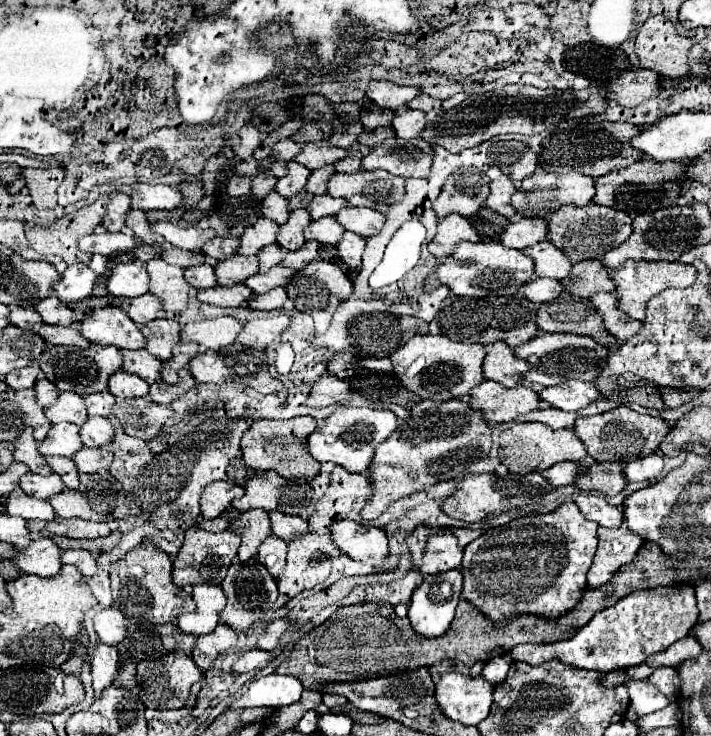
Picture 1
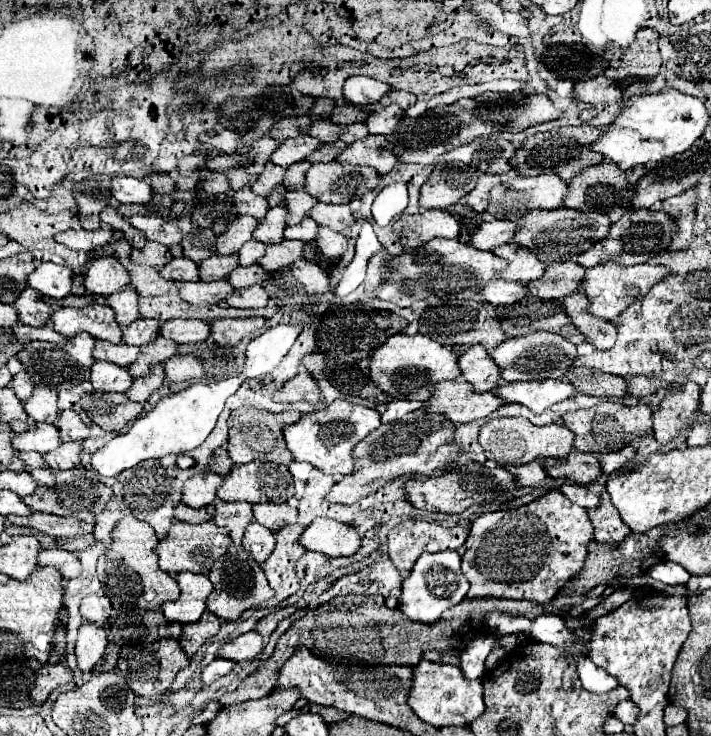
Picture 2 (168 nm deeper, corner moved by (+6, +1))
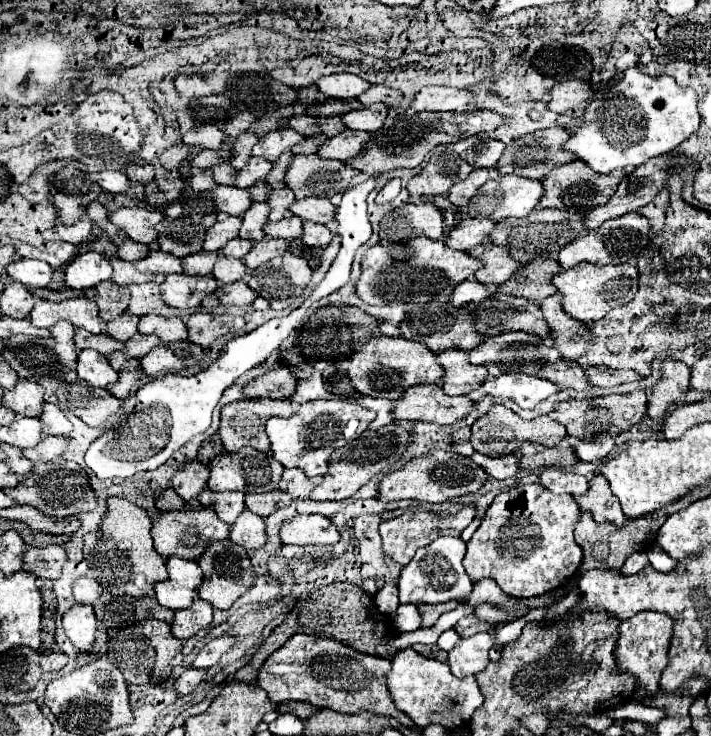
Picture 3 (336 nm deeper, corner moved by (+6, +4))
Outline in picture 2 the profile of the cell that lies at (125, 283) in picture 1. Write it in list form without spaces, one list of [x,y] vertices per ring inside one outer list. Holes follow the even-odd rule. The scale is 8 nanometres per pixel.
[[[114,256],[94,258],[84,272],[84,286],[92,294],[108,296],[128,286],[128,272]]]

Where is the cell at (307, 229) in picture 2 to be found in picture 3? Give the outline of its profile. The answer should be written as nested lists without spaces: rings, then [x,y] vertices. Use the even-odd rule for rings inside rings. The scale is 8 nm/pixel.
[[[290,215],[290,217],[284,217],[282,221],[278,221],[278,223],[268,223],[266,227],[264,227],[264,231],[266,231],[266,235],[270,235],[270,237],[282,237],[282,239],[288,239],[288,241],[292,241],[292,239],[298,239],[300,235],[302,235],[302,219],[300,217],[296,217],[296,215]]]

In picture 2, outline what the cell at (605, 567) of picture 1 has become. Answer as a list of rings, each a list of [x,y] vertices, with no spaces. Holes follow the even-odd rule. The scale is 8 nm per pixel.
[[[602,500],[598,508],[588,510],[594,524],[594,540],[616,544],[630,534],[630,528],[622,522],[618,510],[610,500]]]

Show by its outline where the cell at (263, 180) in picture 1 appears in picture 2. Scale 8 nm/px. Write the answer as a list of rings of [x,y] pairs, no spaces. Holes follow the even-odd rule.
[[[234,170],[234,172],[228,172],[226,178],[228,178],[232,190],[240,190],[240,188],[250,186],[252,182],[256,182],[256,176],[250,176],[246,170]]]

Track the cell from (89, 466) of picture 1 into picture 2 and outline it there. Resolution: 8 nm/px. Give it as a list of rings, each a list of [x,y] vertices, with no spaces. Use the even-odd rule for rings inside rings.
[[[66,442],[54,448],[52,452],[42,454],[42,458],[52,470],[70,470],[80,464],[80,452],[82,452],[80,442]]]

